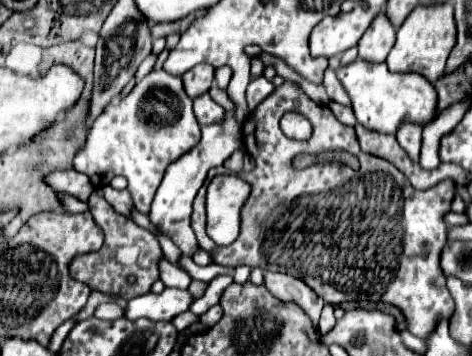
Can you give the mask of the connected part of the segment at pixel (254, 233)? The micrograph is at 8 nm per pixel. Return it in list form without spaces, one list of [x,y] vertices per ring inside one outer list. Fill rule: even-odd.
[[[283,82],[257,106],[253,116],[245,122],[243,134],[247,150],[255,158],[255,170],[237,174],[251,186],[251,194],[241,208],[241,232],[237,240],[229,246],[217,246],[205,234],[205,194],[209,182],[201,186],[193,202],[191,228],[195,230],[199,246],[213,256],[215,264],[223,264],[229,268],[247,264],[251,268],[259,266],[269,272],[285,272],[307,282],[309,288],[313,288],[327,304],[333,306],[345,302],[349,290],[361,290],[361,294],[375,294],[377,300],[399,306],[407,318],[409,330],[423,340],[429,338],[439,318],[451,318],[453,298],[445,286],[445,278],[439,268],[439,256],[447,242],[449,226],[443,218],[451,212],[451,200],[455,198],[453,180],[443,180],[429,190],[413,190],[399,168],[383,158],[363,154],[359,150],[355,130],[341,124],[327,106],[313,102],[293,82]],[[285,112],[305,114],[313,124],[313,136],[305,142],[287,138],[279,128],[279,120]],[[329,150],[349,150],[353,156],[357,156],[359,170],[353,170],[351,166],[339,162],[311,164],[303,170],[293,168],[295,156],[319,154]]]

